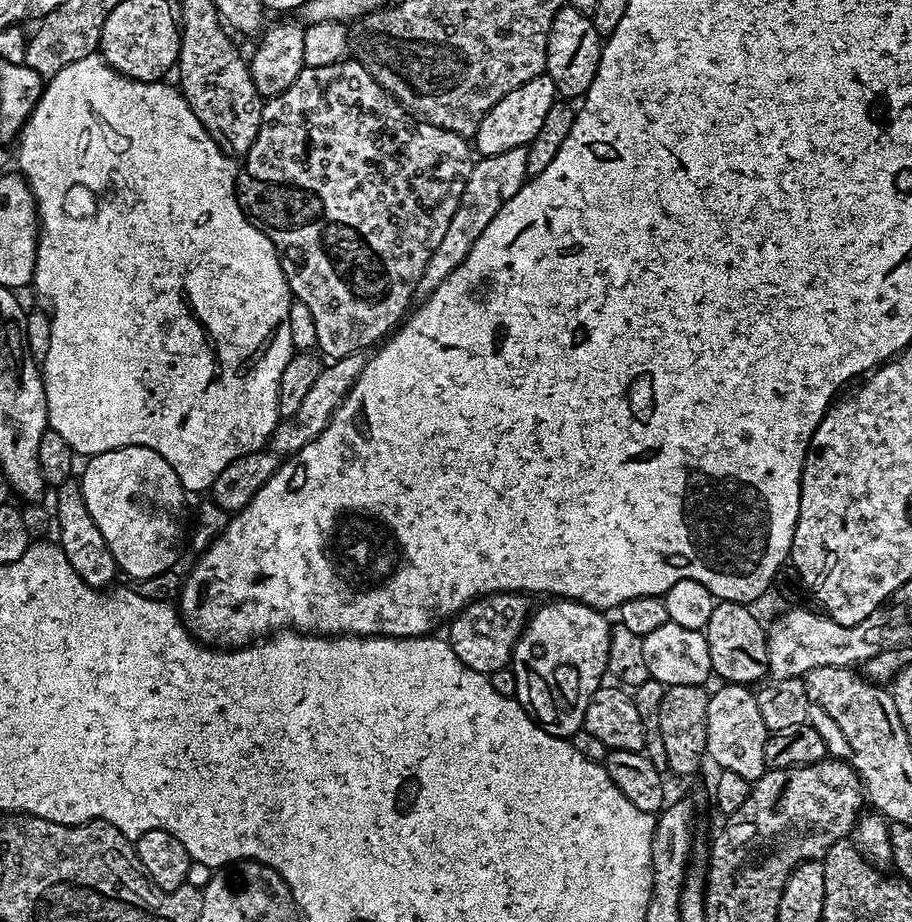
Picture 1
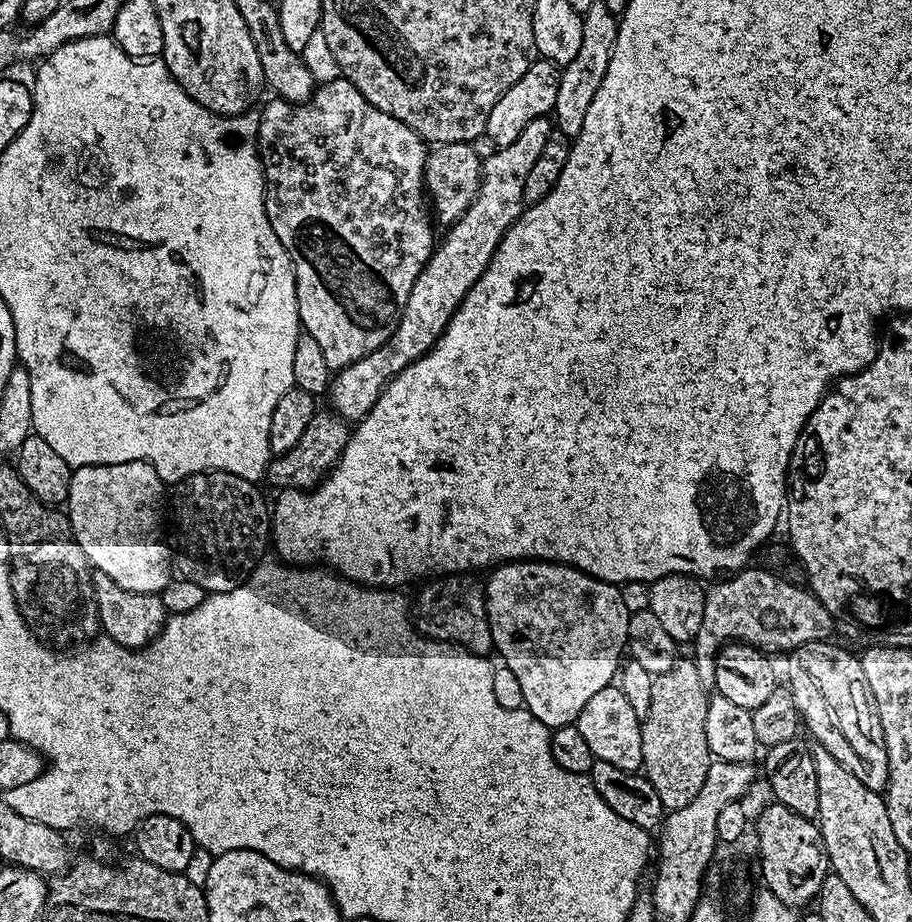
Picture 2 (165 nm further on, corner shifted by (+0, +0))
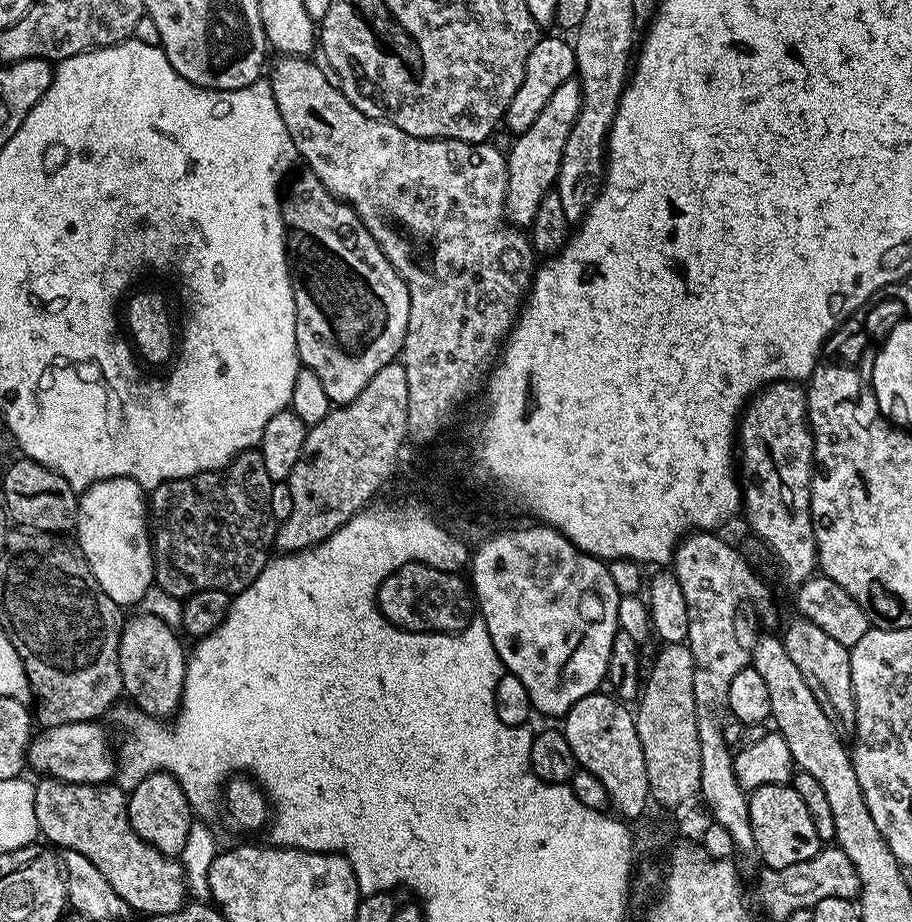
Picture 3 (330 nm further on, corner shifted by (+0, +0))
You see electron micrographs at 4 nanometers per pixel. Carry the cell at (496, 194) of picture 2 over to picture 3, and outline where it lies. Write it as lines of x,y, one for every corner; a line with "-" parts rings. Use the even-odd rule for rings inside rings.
573,78
562,82
562,86
558,86
558,90
554,90
554,94
550,94
550,102
546,102
542,114
538,114
534,126
530,126
530,130
519,133
519,135
513,139
516,141
513,142
512,149
507,149
508,185
506,186
504,207
506,209
507,219
511,221
517,229
531,229
532,223
534,222
534,213
538,210
538,202
542,202
544,195
553,191
556,175
562,162
562,150
566,147
566,138
570,138
570,126
574,126
574,118
578,118
578,110
581,106
582,94
580,93
579,79

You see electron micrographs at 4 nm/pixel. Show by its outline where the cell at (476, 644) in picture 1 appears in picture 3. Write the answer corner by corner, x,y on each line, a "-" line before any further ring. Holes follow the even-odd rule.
413,562
391,572
376,595
380,613
405,632
460,632
473,619
474,600
465,581
463,584
440,568
428,562

